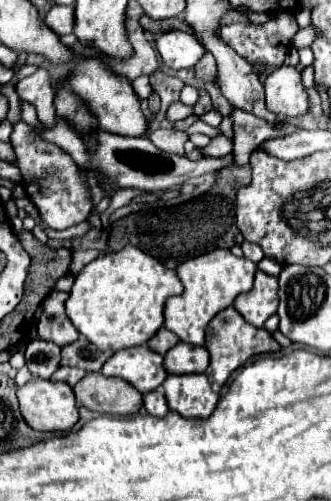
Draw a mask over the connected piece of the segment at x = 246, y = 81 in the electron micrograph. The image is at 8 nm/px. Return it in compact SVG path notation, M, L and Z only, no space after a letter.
M196 31L196 35L198 35L200 41L206 45L206 49L210 49L212 55L216 57L218 81L220 81L220 91L222 91L222 95L224 95L234 107L238 107L238 109L242 109L242 111L248 111L248 113L252 113L252 115L256 115L256 117L260 117L260 119L264 119L264 121L268 121L268 123L272 123L272 125L278 125L276 115L270 113L270 111L266 109L266 105L264 105L262 83L258 81L258 77L256 77L256 73L254 73L252 65L250 65L248 61L242 61L242 57L238 57L238 53L234 53L230 47L222 45L222 41L218 41L216 31L214 31L214 33L206 33L206 35L200 35L200 33Z

